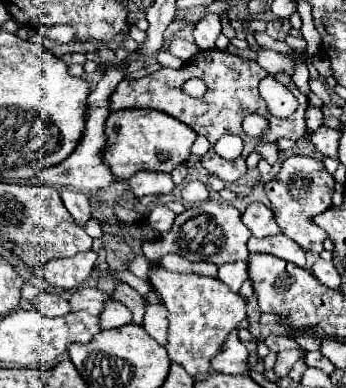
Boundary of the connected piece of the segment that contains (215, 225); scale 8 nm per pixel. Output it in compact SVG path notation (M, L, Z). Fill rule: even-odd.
M206 200L206 202L202 202L202 206L194 206L182 214L178 214L170 232L158 242L144 244L142 252L152 264L158 264L158 260L164 254L174 252L180 256L188 256L190 260L206 260L216 266L222 266L226 262L238 262L238 260L248 258L246 242L250 236L252 234L248 232L248 228L240 220L240 212L232 204Z

